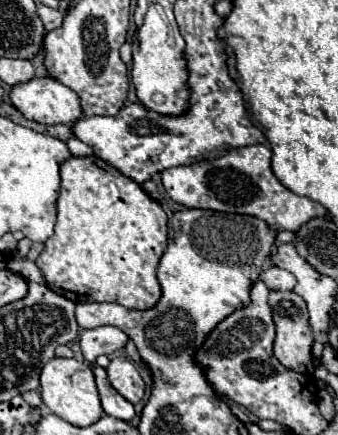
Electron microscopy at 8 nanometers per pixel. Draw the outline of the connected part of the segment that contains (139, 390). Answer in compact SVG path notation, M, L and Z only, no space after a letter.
M115 357L111 359L107 367L109 383L131 403L141 401L145 393L145 383L137 371L137 367L127 357Z

